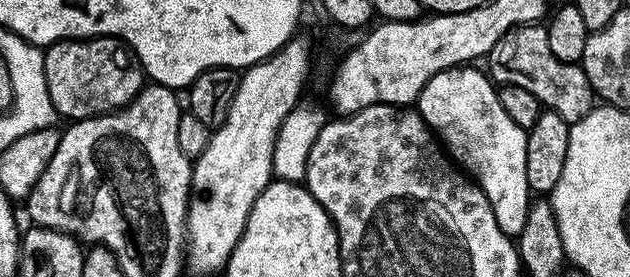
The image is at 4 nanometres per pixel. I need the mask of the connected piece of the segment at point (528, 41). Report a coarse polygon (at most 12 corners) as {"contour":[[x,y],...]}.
{"contour":[[540,22],[487,56],[494,84],[519,85],[570,125],[595,106],[587,73],[551,53]]}

